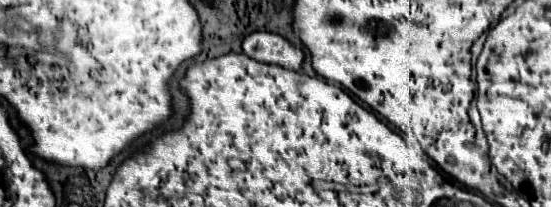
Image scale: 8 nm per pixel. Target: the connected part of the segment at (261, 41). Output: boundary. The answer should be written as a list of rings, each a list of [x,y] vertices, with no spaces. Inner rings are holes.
[[[269,32],[249,34],[243,38],[241,48],[243,48],[243,54],[247,54],[257,62],[277,64],[287,70],[301,70],[303,52],[297,50],[279,34],[269,34]]]

